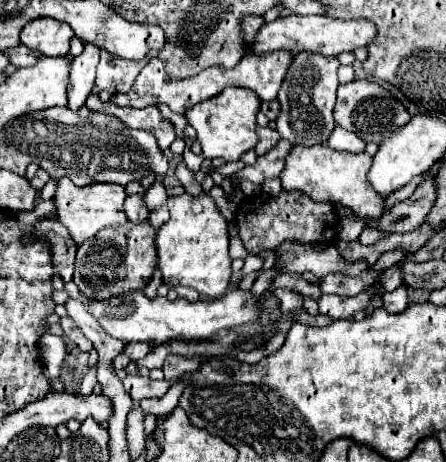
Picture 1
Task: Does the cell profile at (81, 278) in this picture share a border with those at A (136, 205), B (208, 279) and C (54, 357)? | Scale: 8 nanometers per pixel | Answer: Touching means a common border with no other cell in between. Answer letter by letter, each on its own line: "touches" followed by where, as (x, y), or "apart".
A: touches (135, 222)
B: touches (155, 249)
C: apart

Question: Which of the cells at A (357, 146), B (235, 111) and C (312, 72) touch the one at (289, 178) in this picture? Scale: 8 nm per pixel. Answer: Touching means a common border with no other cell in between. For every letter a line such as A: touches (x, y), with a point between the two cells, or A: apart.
A: touches (342, 150)
B: apart
C: touches (308, 146)

